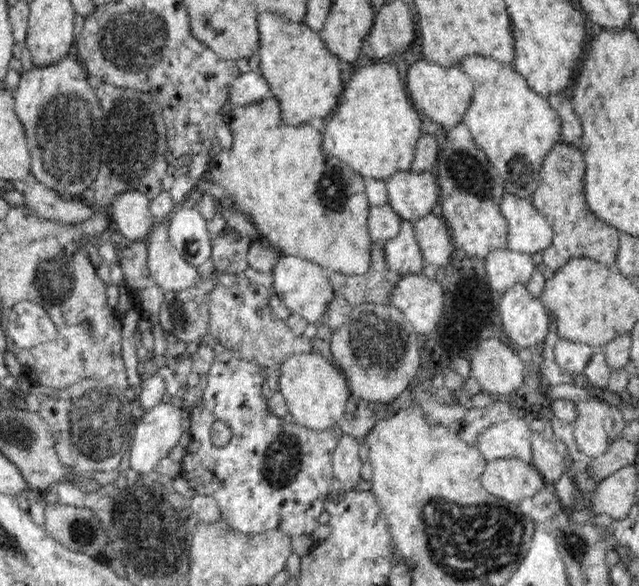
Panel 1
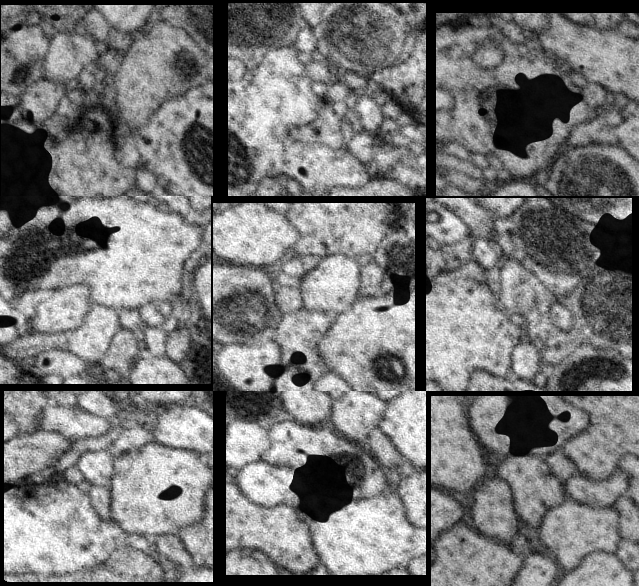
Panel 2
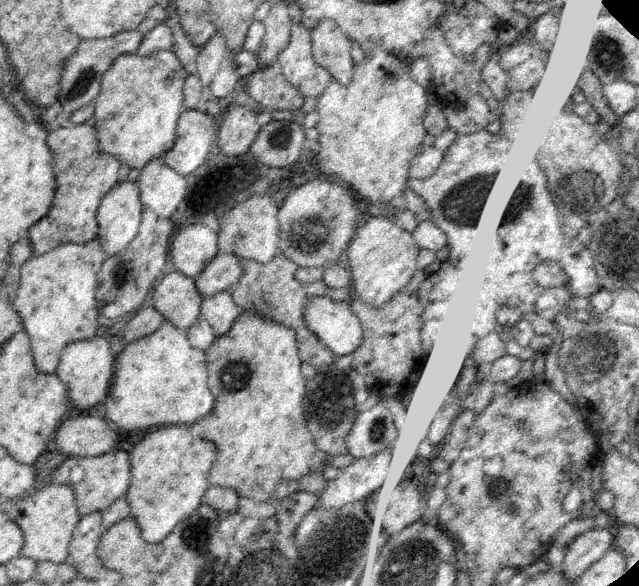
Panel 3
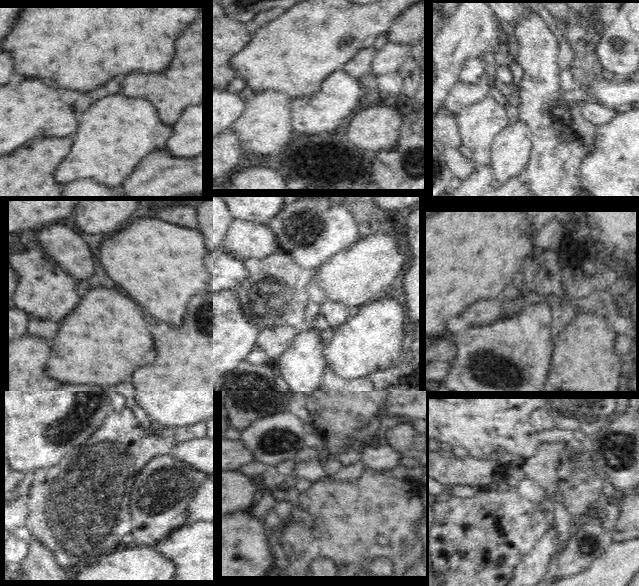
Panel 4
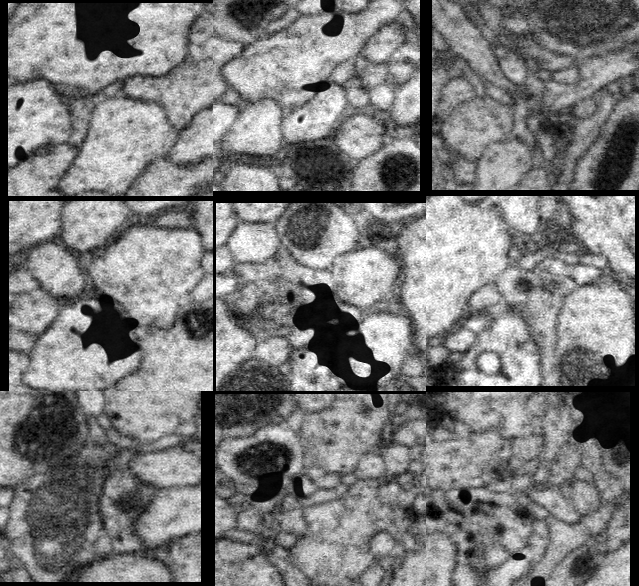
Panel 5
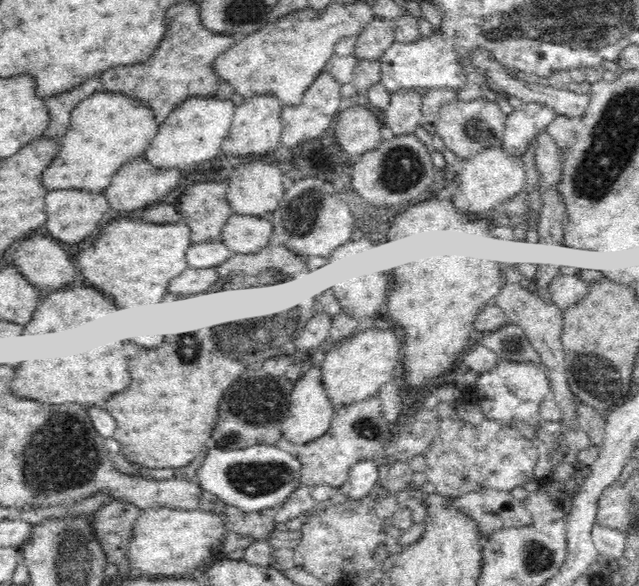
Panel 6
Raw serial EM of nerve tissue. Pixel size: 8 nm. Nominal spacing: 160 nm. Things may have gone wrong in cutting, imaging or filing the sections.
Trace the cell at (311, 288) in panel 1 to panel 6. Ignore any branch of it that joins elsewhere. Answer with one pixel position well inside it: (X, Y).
(310, 417)

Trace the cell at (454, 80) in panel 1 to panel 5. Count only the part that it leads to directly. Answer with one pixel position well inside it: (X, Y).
(86, 222)

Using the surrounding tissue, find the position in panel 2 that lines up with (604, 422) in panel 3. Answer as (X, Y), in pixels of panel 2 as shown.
(417, 11)

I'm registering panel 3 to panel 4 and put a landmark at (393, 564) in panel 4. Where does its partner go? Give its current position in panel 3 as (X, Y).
(572, 457)

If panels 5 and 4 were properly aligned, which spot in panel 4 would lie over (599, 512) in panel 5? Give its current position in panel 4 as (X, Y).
(610, 506)

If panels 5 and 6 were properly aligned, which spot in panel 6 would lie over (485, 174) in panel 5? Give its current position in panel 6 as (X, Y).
(478, 168)

